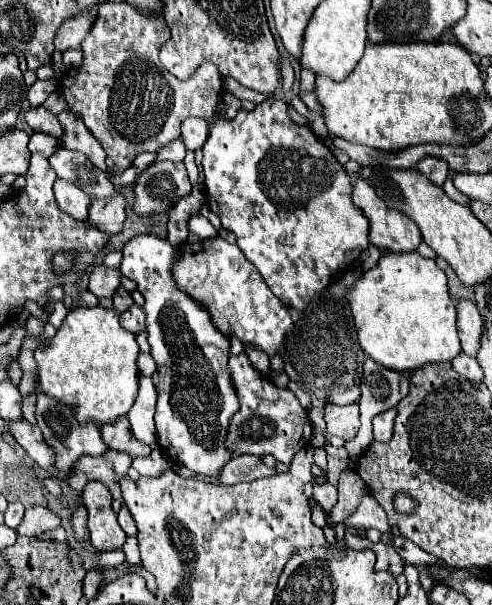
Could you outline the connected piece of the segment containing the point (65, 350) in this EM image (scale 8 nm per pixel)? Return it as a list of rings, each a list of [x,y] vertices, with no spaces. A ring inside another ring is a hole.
[[[102,306],[76,308],[68,312],[62,328],[54,338],[42,340],[34,350],[38,364],[38,384],[42,392],[62,404],[66,404],[76,420],[84,426],[94,422],[98,426],[112,424],[126,416],[138,392],[138,368],[136,358],[140,348],[136,336],[128,334],[114,310]]]

